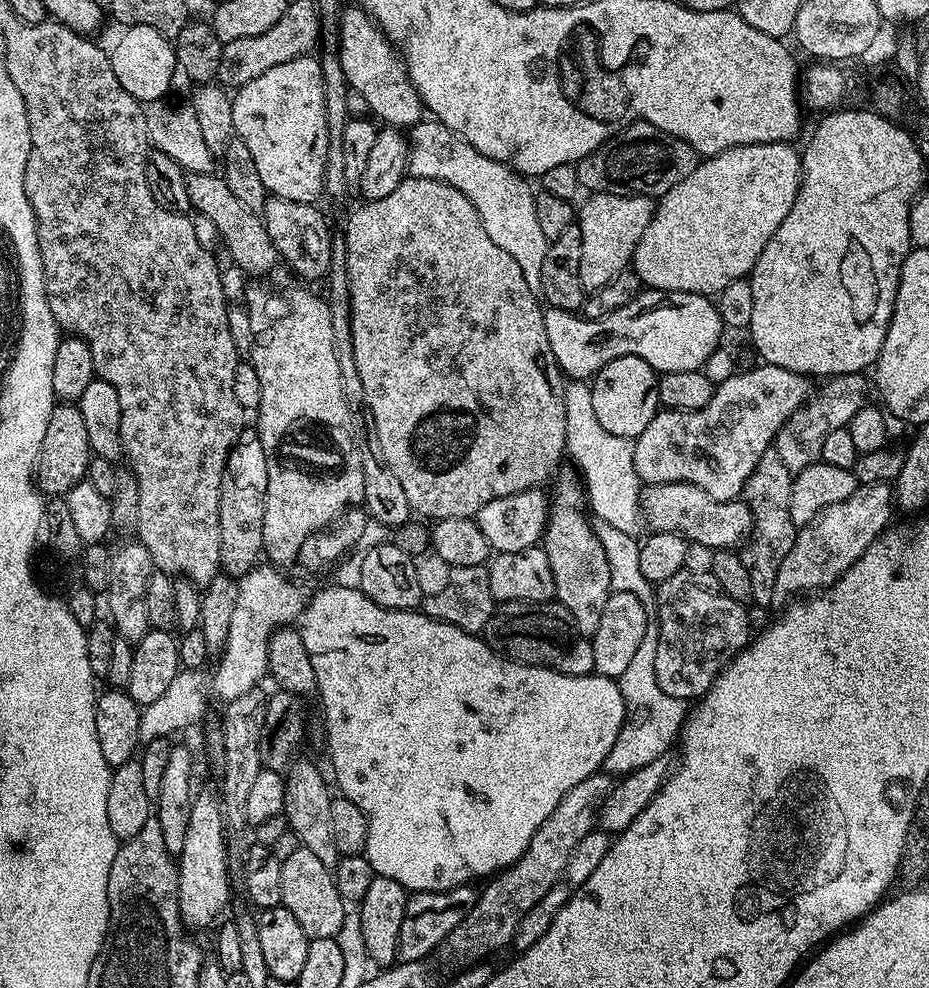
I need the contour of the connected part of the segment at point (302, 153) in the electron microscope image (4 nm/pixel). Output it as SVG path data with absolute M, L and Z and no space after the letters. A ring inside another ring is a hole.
M312 54L299 56L290 62L282 62L282 66L273 66L271 70L266 70L266 74L258 74L254 82L246 82L246 86L232 96L232 113L235 135L250 150L255 169L267 191L274 196L290 198L294 204L315 205L316 199L324 192L328 144L326 102L319 59Z

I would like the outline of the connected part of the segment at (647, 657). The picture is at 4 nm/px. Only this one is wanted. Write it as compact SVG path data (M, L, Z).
M650 622L642 635L641 645L634 658L627 664L626 670L618 679L624 699L624 721L622 730L618 730L618 742L606 754L603 771L609 777L620 778L629 772L646 766L658 758L668 756L668 747L677 743L686 719L685 701L672 698L658 686L655 678L654 658L658 647L659 626Z

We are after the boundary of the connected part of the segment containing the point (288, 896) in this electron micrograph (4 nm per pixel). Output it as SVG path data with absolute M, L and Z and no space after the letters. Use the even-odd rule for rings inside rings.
M298 847L290 858L286 858L280 865L282 870L282 907L294 914L298 926L308 936L314 938L336 937L338 930L342 930L342 922L346 915L346 901L338 894L338 886L332 877L332 869L327 868L310 850Z

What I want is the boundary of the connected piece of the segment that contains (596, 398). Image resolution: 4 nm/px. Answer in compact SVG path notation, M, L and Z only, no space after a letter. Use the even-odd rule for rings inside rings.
M623 356L606 362L606 366L602 366L602 370L597 372L590 381L592 401L594 402L594 418L598 418L598 423L604 429L610 430L610 434L618 434L622 438L635 441L636 437L642 434L642 430L646 430L646 426L650 426L650 422L656 417L660 408L660 399L656 389L657 383L658 373L652 369L650 362L642 362L642 358Z

